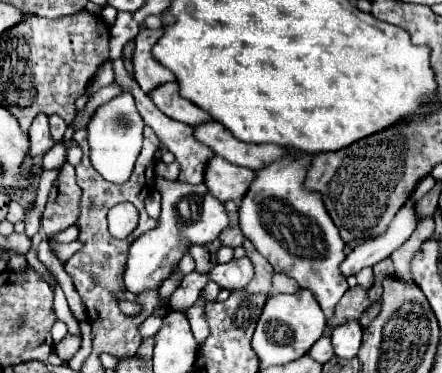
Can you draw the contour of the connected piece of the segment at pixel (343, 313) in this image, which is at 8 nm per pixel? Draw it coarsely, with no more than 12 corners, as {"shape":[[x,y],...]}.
{"shape":[[356,285],[334,307],[328,331],[360,321],[372,307],[368,289]]}

